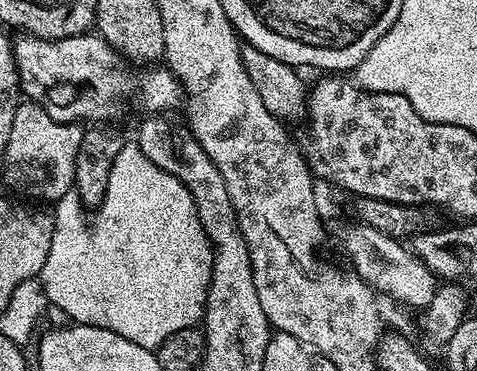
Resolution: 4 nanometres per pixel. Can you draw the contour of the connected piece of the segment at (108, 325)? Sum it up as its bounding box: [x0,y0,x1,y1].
[37,142,215,350]

